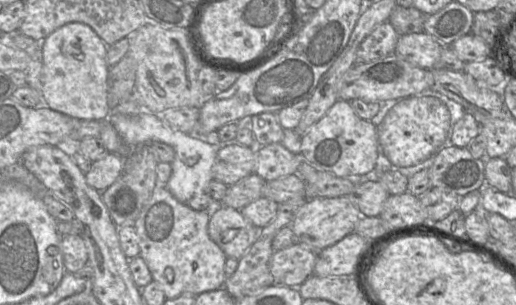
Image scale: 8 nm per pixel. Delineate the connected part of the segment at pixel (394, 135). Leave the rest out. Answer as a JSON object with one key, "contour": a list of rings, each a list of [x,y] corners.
{"contour":[[[414,95],[379,103],[380,111],[371,121],[377,127],[379,148],[393,165],[415,166],[429,158],[434,158],[446,140],[449,147],[453,146],[450,112],[440,99],[433,96]]]}

